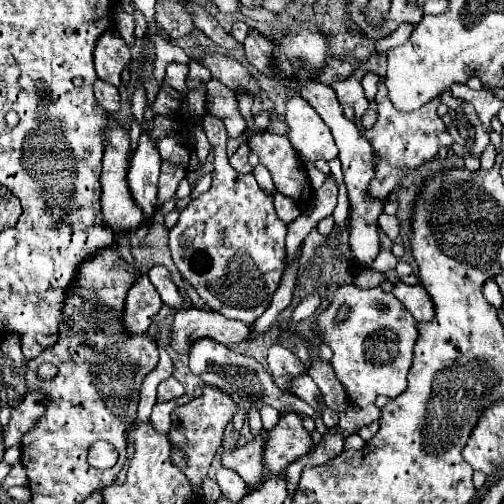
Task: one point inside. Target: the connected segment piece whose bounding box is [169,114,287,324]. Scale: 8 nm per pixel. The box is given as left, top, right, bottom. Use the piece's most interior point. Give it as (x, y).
(229, 244)

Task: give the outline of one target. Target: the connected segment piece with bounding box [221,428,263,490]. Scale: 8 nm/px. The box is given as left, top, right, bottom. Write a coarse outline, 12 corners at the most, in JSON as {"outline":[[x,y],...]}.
{"outline":[[263,428],[221,462],[255,490],[263,484]]}

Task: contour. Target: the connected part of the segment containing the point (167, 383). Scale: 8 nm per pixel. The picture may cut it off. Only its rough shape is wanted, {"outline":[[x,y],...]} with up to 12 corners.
{"outline":[[167,378],[157,388],[157,402],[185,394],[177,378]]}

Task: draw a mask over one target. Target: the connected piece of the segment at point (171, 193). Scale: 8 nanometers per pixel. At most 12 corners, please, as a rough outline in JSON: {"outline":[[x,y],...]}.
{"outline":[[163,162],[157,206],[175,198],[187,168]]}

